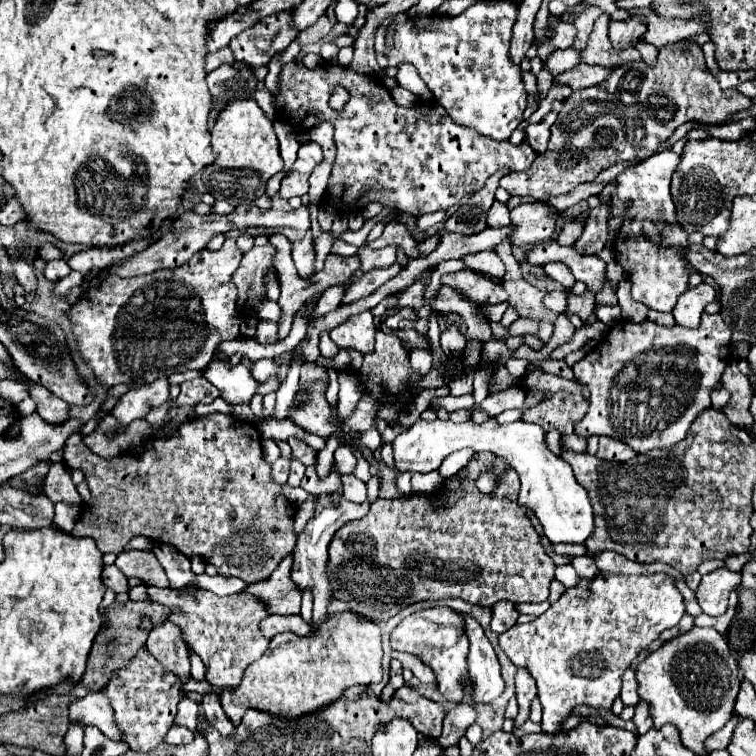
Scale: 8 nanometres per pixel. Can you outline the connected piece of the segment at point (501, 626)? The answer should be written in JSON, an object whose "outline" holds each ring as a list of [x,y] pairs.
{"outline":[[[498,601],[494,607],[492,607],[492,629],[496,633],[504,633],[506,629],[510,629],[516,619],[518,619],[518,611],[516,611],[516,605],[512,601]]]}

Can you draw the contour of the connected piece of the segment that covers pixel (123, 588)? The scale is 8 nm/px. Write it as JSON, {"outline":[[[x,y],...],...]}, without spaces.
{"outline":[[[108,565],[104,567],[102,571],[102,581],[108,589],[116,591],[116,593],[128,593],[130,591],[130,585],[128,585],[128,579],[120,573],[120,569],[116,569],[116,565]]]}

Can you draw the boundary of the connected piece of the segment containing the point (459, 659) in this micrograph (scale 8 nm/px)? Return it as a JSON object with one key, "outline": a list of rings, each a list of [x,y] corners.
{"outline":[[[432,607],[406,617],[390,635],[390,645],[396,651],[406,651],[418,655],[426,665],[430,665],[438,677],[438,691],[450,703],[460,703],[464,699],[464,687],[472,687],[470,677],[466,677],[466,657],[470,643],[466,641],[464,615],[450,607]]]}

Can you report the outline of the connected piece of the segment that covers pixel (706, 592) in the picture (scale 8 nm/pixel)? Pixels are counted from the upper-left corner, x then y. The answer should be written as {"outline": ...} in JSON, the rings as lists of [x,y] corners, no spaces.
{"outline":[[[720,567],[702,577],[696,599],[704,613],[722,615],[728,605],[728,595],[734,587],[740,585],[740,573],[732,573],[726,567]]]}

